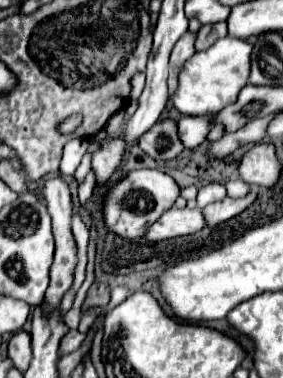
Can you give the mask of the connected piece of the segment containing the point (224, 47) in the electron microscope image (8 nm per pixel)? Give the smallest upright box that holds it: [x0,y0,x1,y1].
[172,38,254,116]

